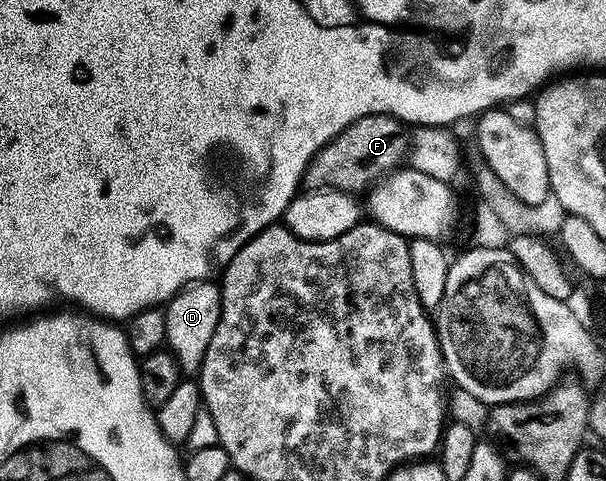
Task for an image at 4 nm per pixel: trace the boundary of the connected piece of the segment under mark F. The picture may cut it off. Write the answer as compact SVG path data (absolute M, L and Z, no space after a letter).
M389 114L360 117L321 148L301 178L305 191L338 190L351 194L367 191L381 178L398 170L409 157L410 138L399 119Z

